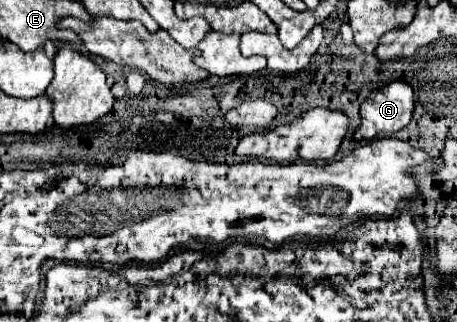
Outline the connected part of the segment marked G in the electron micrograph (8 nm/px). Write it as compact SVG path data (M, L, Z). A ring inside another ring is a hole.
M392 81L372 91L360 107L360 127L354 139L364 141L404 129L414 111L412 95L412 87L404 81Z

